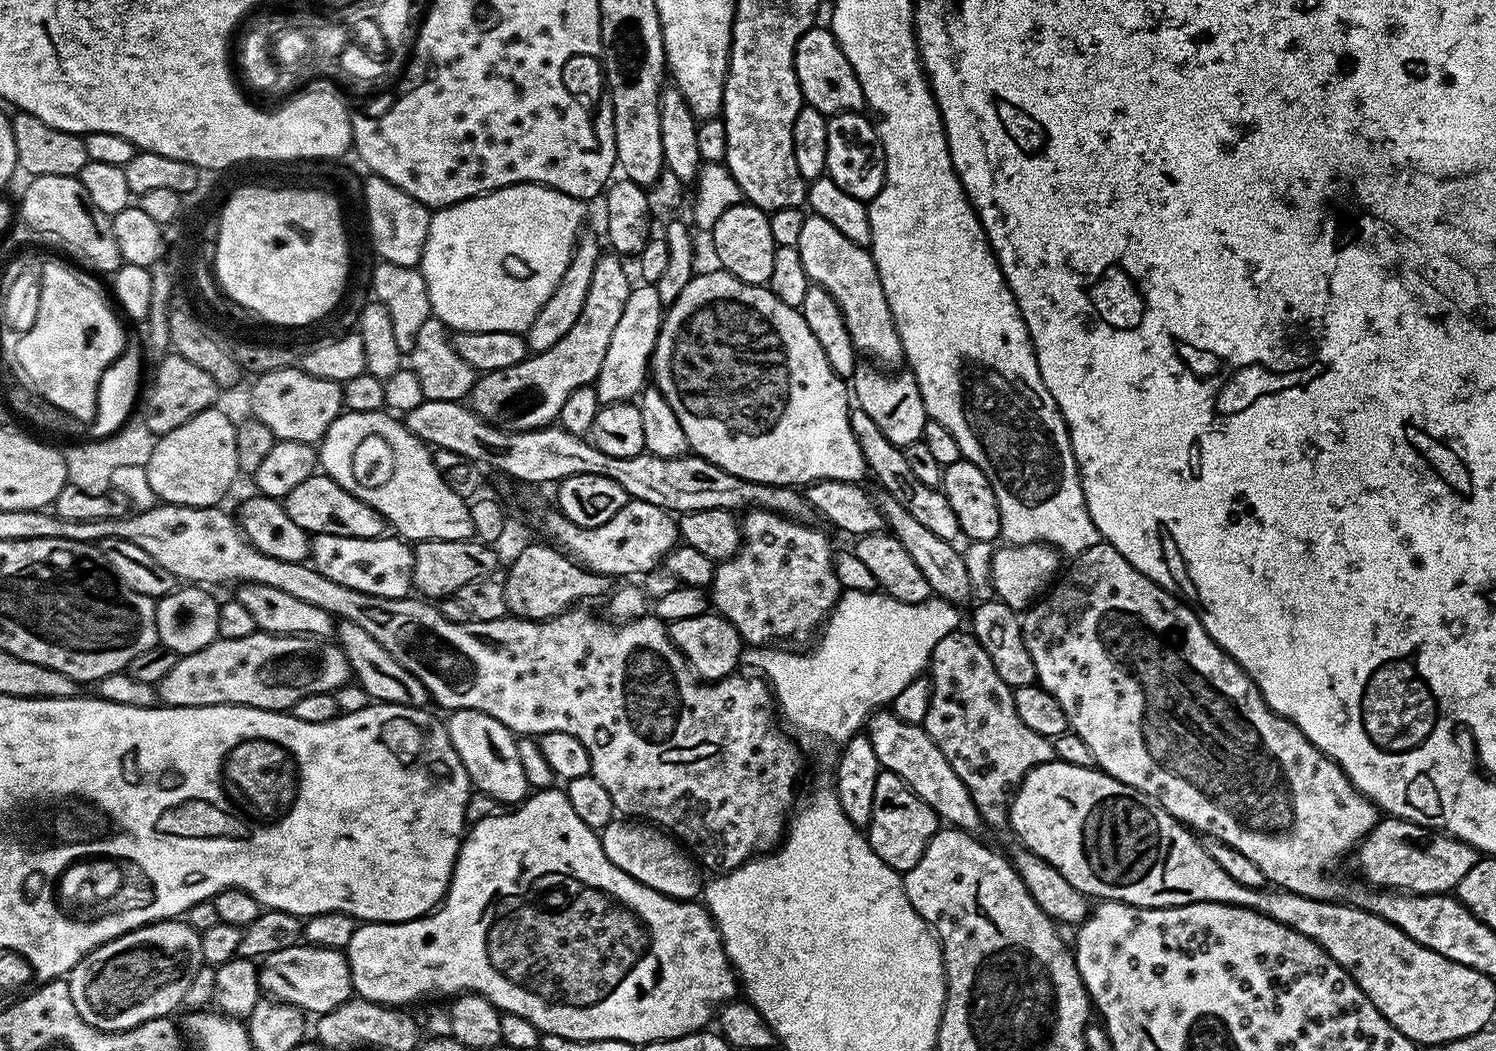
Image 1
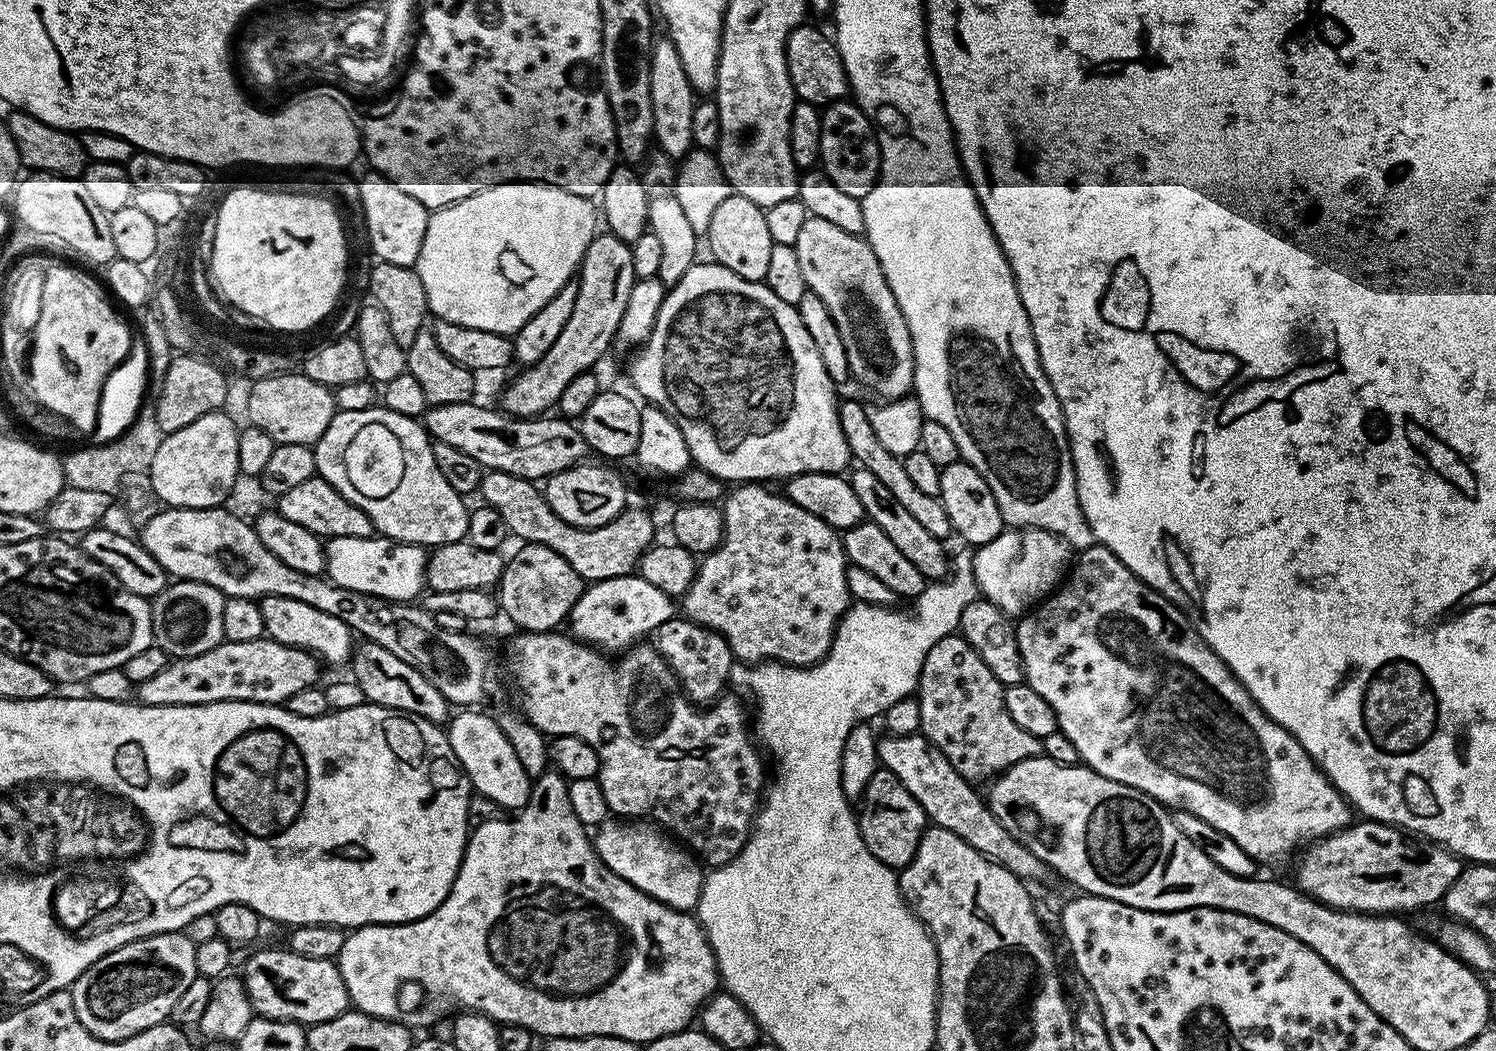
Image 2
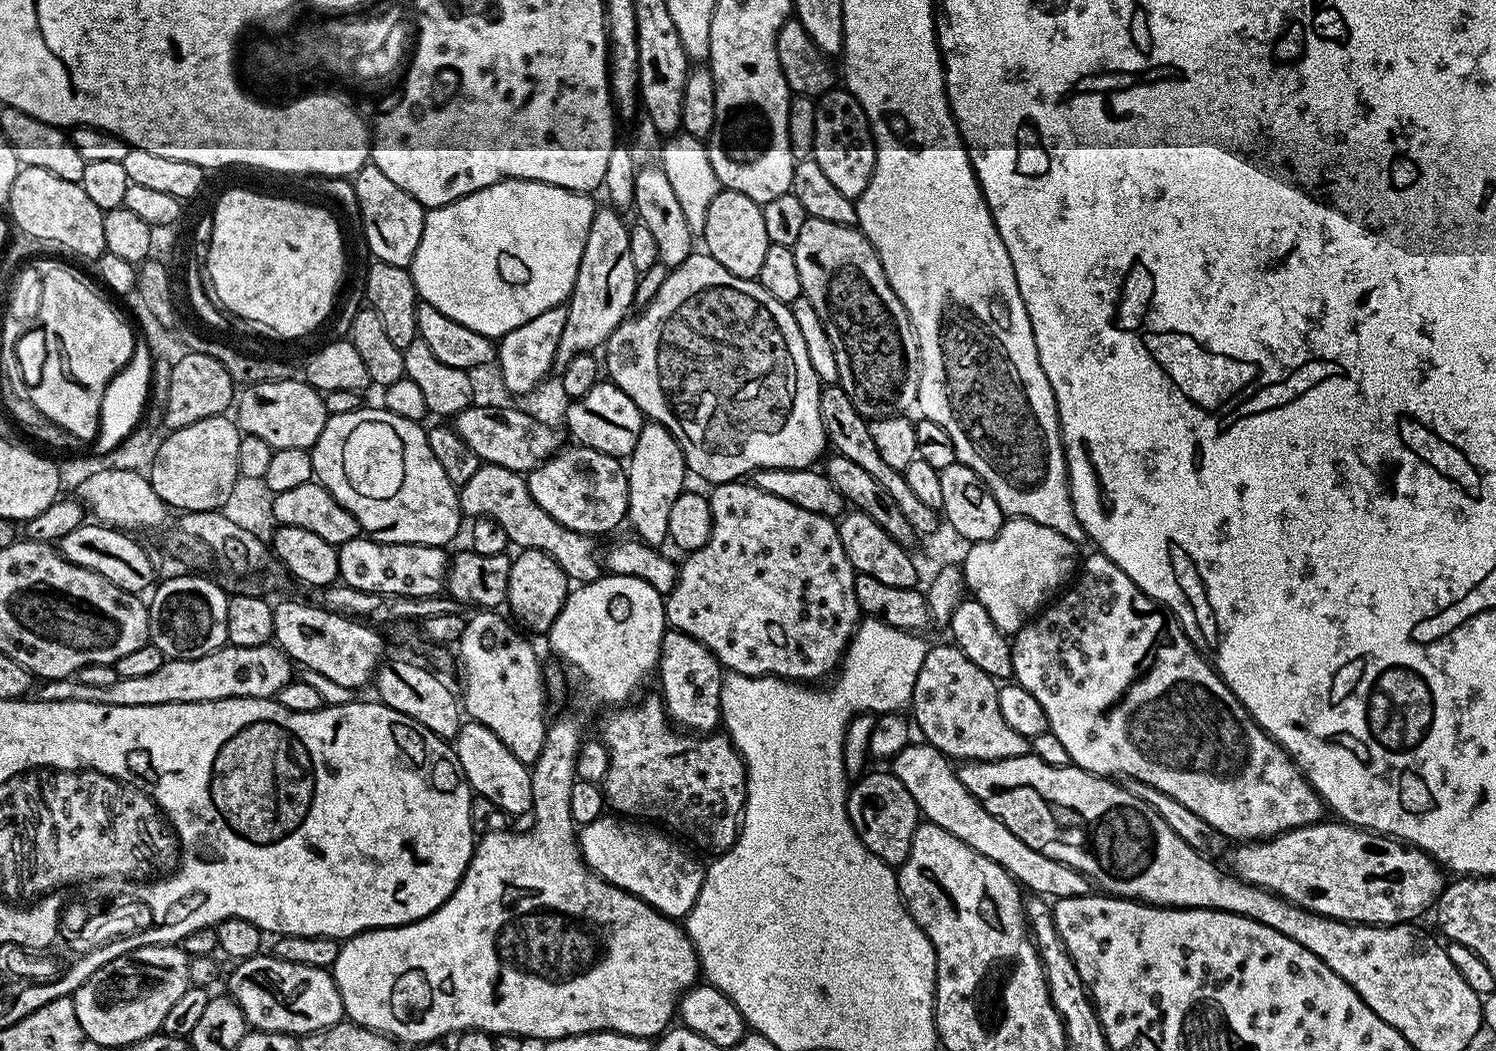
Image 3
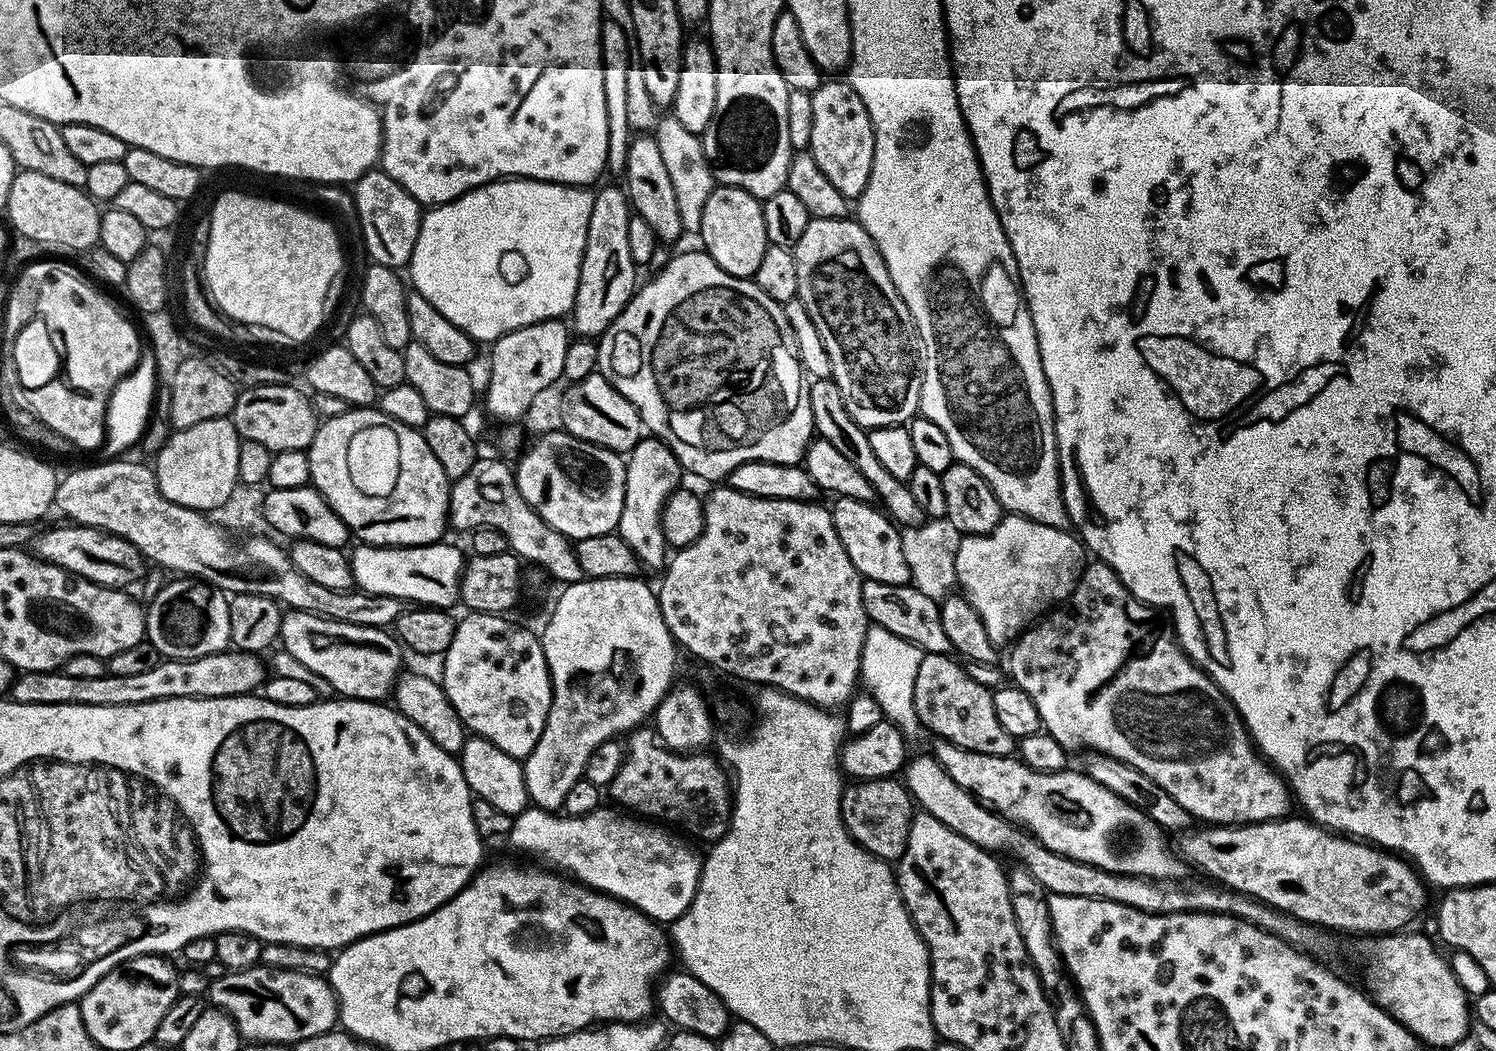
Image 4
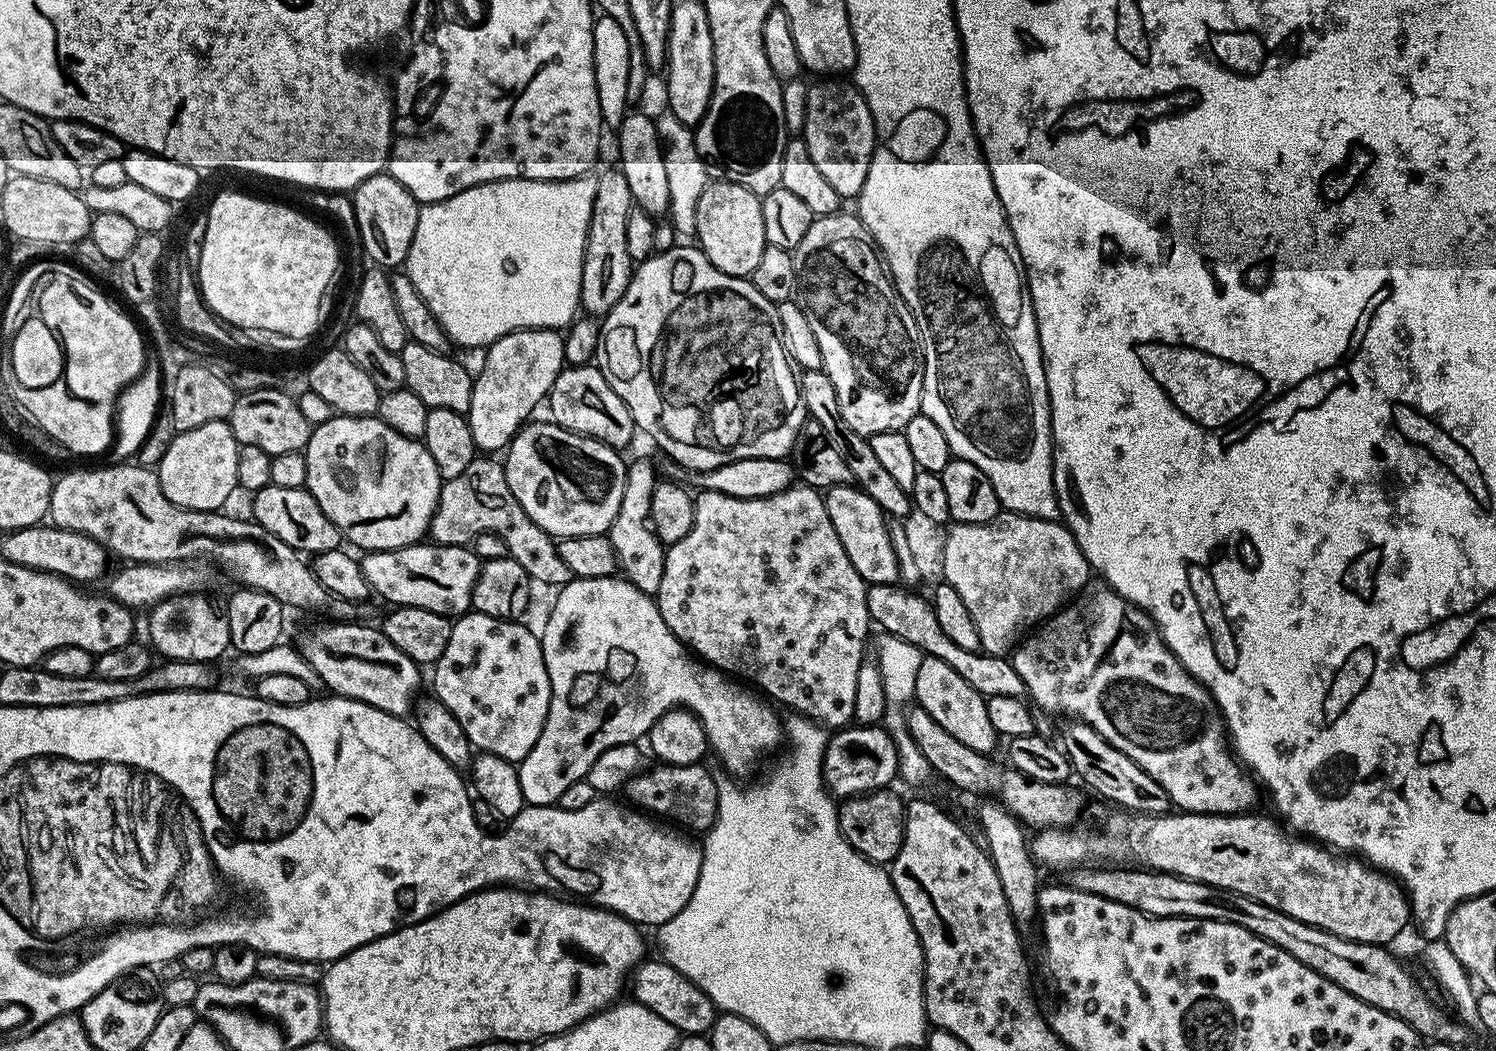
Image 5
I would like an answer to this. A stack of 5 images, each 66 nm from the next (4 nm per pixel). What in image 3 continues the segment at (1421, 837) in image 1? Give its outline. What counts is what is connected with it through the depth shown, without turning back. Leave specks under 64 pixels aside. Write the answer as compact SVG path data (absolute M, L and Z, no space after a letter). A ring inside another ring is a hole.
M1317 822L1307 824L1301 828L1291 828L1289 832L1281 832L1278 836L1273 836L1267 840L1259 842L1244 842L1239 845L1240 848L1232 856L1231 871L1240 879L1248 884L1253 884L1259 888L1270 890L1278 894L1284 900L1289 900L1292 904L1297 904L1299 908L1305 908L1311 912L1317 912L1323 916L1329 916L1335 920L1344 920L1347 924L1407 924L1409 922L1419 921L1419 916L1424 911L1431 909L1439 900L1446 887L1446 872L1441 865L1437 864L1428 853L1422 851L1410 844L1405 844L1402 840L1397 840L1390 836L1385 836L1383 832L1373 832L1366 828L1357 828L1354 824L1335 822L1336 824L1324 824Z

